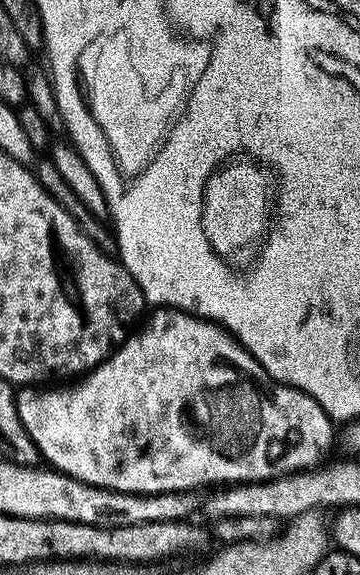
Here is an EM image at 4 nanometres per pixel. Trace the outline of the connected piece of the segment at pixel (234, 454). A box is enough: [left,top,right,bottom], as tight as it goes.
[17,307,336,495]

